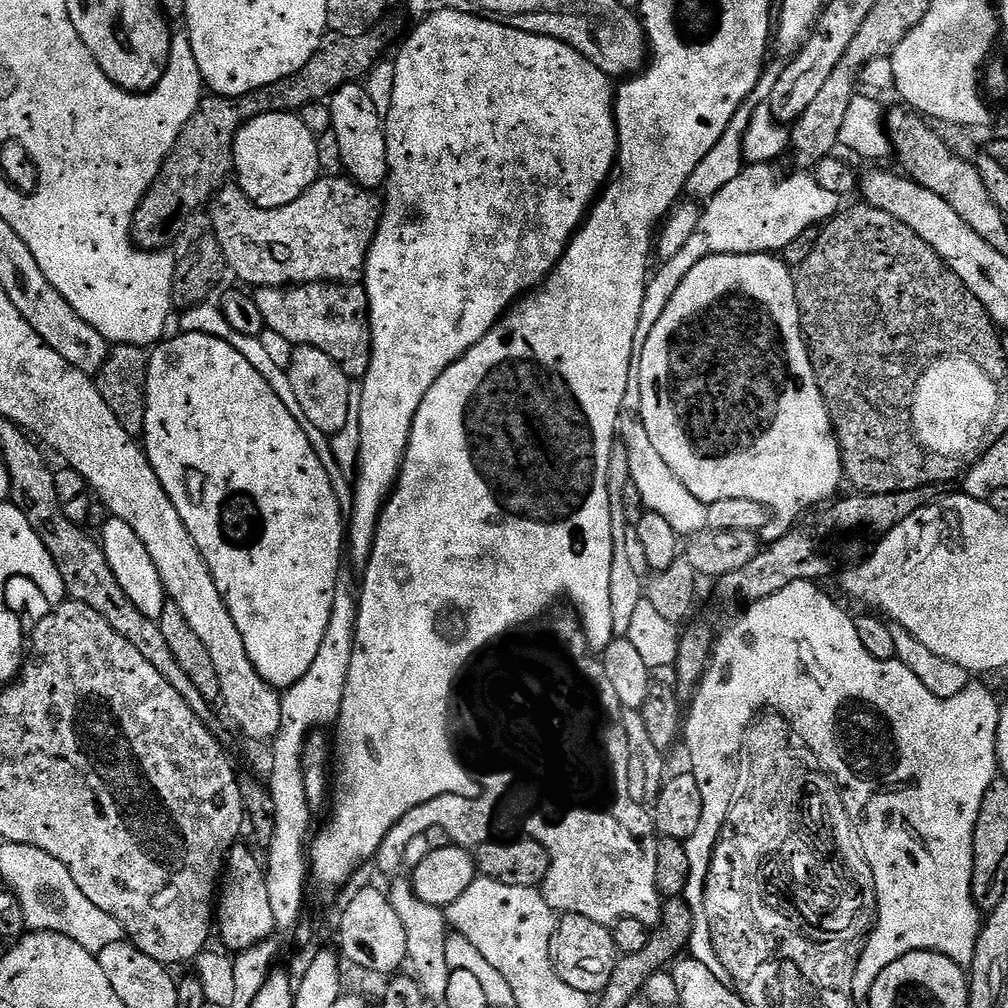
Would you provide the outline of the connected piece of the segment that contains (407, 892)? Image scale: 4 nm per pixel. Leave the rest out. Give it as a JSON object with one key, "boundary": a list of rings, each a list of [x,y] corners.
{"boundary":[[[396,878],[391,884],[392,889],[387,889],[386,895],[406,930],[407,963],[410,965],[411,975],[415,976],[429,1005],[443,1005],[452,973],[452,968],[446,966],[446,938],[450,935],[450,929],[445,909],[435,908],[428,902],[422,902],[422,898],[414,894],[411,879]]]}

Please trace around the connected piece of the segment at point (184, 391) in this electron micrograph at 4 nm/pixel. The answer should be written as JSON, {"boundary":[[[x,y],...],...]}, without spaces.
{"boundary":[[[185,332],[177,335],[173,340],[168,338],[155,345],[148,357],[148,397],[142,447],[148,453],[148,461],[154,466],[174,506],[178,506],[182,522],[186,522],[190,534],[196,537],[196,545],[210,566],[214,582],[234,618],[234,626],[238,626],[238,634],[242,634],[242,642],[246,642],[246,654],[250,654],[250,662],[254,662],[254,668],[258,674],[262,674],[267,684],[283,690],[294,686],[294,682],[298,682],[298,678],[310,670],[310,665],[322,647],[322,638],[326,638],[326,626],[330,626],[336,587],[342,575],[340,563],[344,556],[346,560],[346,512],[345,509],[344,512],[340,509],[340,496],[332,485],[329,465],[322,463],[310,438],[304,433],[304,426],[283,405],[282,399],[271,389],[270,383],[262,378],[262,374],[227,340],[202,333]]]}

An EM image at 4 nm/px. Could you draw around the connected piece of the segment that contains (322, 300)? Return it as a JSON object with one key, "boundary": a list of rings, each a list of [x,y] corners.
{"boundary":[[[321,282],[318,284],[298,284],[287,288],[270,288],[255,293],[258,310],[262,310],[267,331],[282,334],[294,346],[305,344],[330,354],[334,362],[350,378],[362,378],[370,370],[372,357],[372,321],[368,314],[368,293],[359,283],[342,284]]]}

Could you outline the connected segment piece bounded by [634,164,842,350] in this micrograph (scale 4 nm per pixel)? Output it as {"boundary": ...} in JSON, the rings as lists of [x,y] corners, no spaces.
{"boundary":[[[748,164],[732,182],[726,184],[703,205],[698,226],[687,239],[686,246],[674,258],[663,261],[649,279],[648,289],[642,300],[642,318],[638,320],[638,334],[634,334],[637,350],[646,346],[646,338],[654,330],[654,324],[662,318],[666,306],[674,298],[674,292],[690,270],[702,262],[702,258],[722,254],[783,253],[794,238],[813,226],[823,225],[841,211],[841,197],[821,187],[812,174],[804,170],[793,171],[793,176],[776,176],[772,164]]]}

